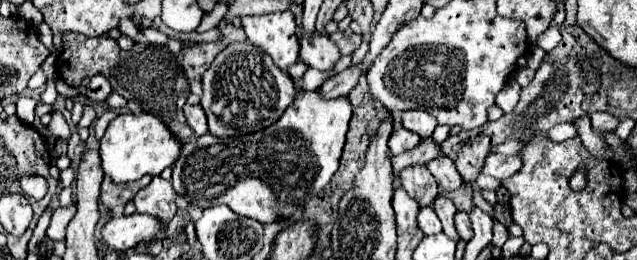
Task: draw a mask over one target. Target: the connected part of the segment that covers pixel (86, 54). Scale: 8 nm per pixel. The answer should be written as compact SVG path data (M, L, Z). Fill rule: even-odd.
M64 32L62 52L58 56L56 70L58 70L58 76L68 86L74 86L74 88L78 88L84 78L90 78L96 72L100 72L110 80L114 92L118 92L126 100L136 102L136 106L156 114L168 126L168 130L172 130L172 134L180 140L180 144L186 144L186 140L194 134L186 124L186 118L182 112L182 106L190 94L190 88L182 74L180 60L174 58L166 48L160 48L154 44L134 44L130 52L124 52L118 46L118 42L110 36L88 38L84 34Z

